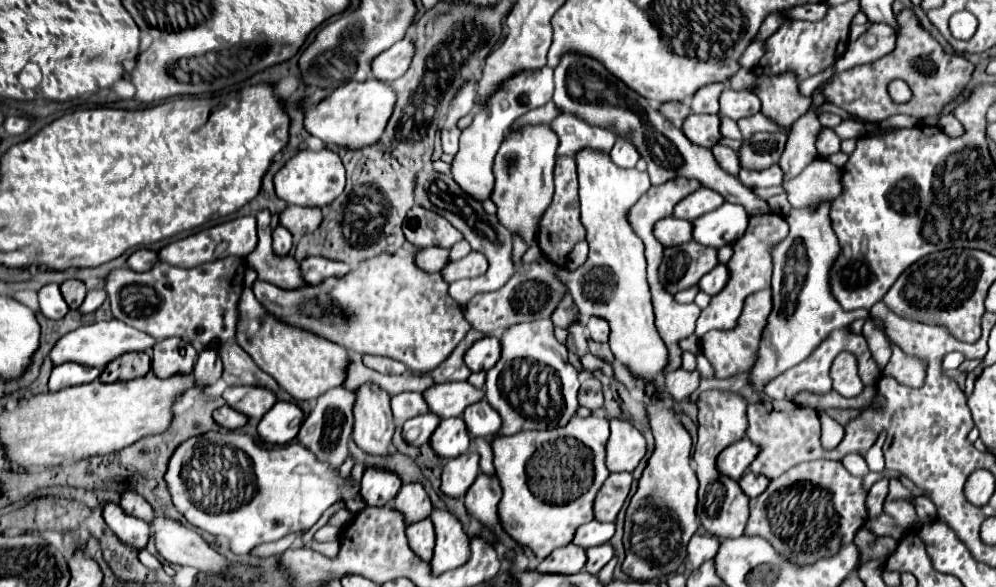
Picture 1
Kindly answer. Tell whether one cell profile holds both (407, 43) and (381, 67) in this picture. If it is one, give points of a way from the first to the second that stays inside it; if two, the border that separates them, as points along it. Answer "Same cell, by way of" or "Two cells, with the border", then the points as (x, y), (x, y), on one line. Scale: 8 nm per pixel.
Same cell, by way of (392, 53)

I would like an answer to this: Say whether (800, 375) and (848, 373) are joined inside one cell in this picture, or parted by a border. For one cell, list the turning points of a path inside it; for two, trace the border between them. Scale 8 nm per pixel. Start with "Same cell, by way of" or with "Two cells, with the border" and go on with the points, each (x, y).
Two cells, with the border (831, 388), (831, 366), (835, 358), (844, 351), (849, 351), (857, 356), (859, 373), (865, 385)

